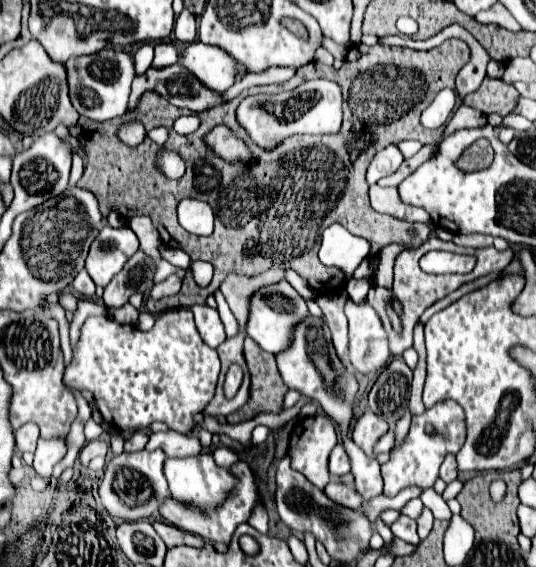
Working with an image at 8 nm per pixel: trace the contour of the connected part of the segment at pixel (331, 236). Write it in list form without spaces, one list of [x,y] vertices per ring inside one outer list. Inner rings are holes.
[[[332,224],[324,230],[320,249],[319,260],[329,267],[338,267],[346,278],[352,278],[354,268],[370,256],[370,242],[350,234],[340,224]]]

